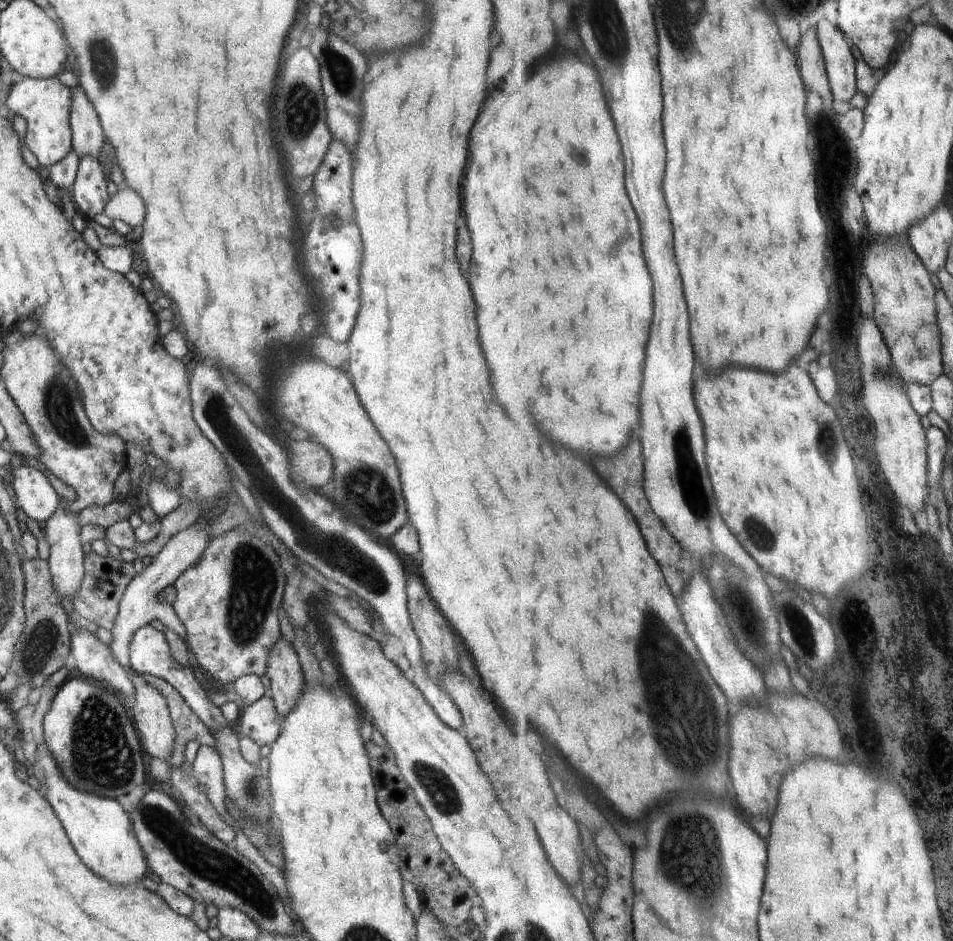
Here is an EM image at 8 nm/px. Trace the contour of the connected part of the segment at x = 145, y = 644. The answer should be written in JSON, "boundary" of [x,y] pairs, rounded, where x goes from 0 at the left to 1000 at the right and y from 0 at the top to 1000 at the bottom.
{"boundary":[[[153,663],[153,665],[149,665],[149,667],[145,667],[145,670],[141,672],[141,678],[139,678],[139,682],[136,682],[136,706],[139,706],[137,710],[143,714],[147,714],[147,716],[153,715],[169,722],[174,722],[187,733],[189,740],[193,742],[195,748],[201,753],[201,757],[210,763],[210,767],[212,767],[220,778],[229,778],[231,774],[240,772],[239,765],[235,762],[231,751],[220,745],[216,739],[216,731],[211,729],[210,725],[206,722],[203,710],[191,708],[191,706],[182,698],[178,685],[172,673],[163,668],[159,664]]]}

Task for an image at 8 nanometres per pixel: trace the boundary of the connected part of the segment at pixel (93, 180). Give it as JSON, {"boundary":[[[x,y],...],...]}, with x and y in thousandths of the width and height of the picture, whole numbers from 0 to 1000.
{"boundary":[[[83,168],[81,188],[72,205],[78,219],[91,234],[109,227],[109,221],[116,210],[113,207],[113,192],[102,168]]]}

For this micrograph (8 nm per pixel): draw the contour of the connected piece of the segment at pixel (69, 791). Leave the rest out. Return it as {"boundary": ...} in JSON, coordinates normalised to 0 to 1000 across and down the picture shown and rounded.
{"boundary":[[[48,792],[42,793],[38,799],[34,799],[38,806],[38,816],[44,820],[48,837],[46,846],[50,854],[56,859],[61,871],[84,910],[90,922],[105,931],[107,935],[130,942],[130,939],[148,939],[149,933],[158,927],[153,918],[151,905],[143,893],[143,884],[139,880],[135,867],[128,861],[121,848],[107,848],[99,846],[86,840],[80,840],[71,829],[65,825],[55,799]]]}

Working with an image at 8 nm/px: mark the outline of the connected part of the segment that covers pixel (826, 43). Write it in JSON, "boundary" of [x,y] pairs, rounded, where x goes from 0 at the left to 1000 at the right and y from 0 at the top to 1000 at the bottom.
{"boundary":[[[863,21],[858,26],[858,36],[877,107],[892,108],[901,96],[898,60],[886,34],[871,21]]]}

